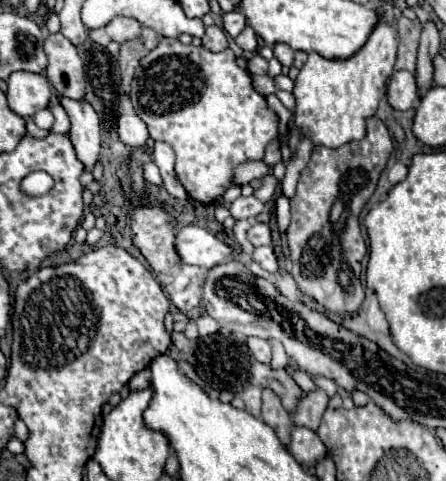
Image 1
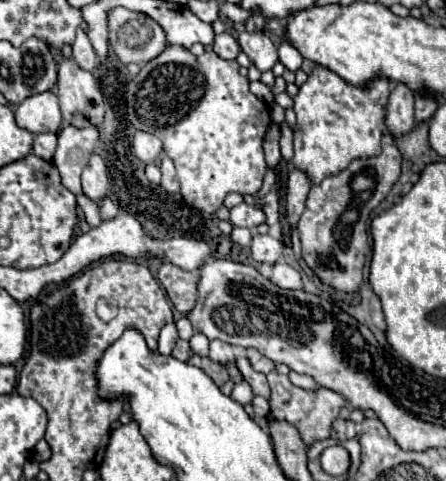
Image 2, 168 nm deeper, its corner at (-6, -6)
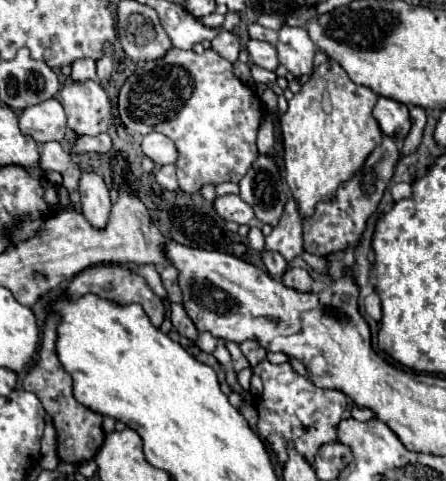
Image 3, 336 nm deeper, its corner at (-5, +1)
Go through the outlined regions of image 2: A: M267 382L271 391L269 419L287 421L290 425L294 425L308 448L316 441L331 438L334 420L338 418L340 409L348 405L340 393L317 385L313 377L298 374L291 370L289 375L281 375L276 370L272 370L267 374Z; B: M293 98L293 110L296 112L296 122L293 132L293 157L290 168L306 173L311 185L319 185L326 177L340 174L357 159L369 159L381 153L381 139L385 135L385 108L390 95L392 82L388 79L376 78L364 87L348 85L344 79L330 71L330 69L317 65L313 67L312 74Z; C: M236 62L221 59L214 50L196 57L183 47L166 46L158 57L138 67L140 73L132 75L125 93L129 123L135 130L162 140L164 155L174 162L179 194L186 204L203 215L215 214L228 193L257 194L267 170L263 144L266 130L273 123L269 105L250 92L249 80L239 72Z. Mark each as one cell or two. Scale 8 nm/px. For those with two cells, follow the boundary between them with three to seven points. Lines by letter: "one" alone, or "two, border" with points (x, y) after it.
A: two, border (289, 375), (289, 379), (302, 388), (315, 389), (319, 386)
B: one
C: one

